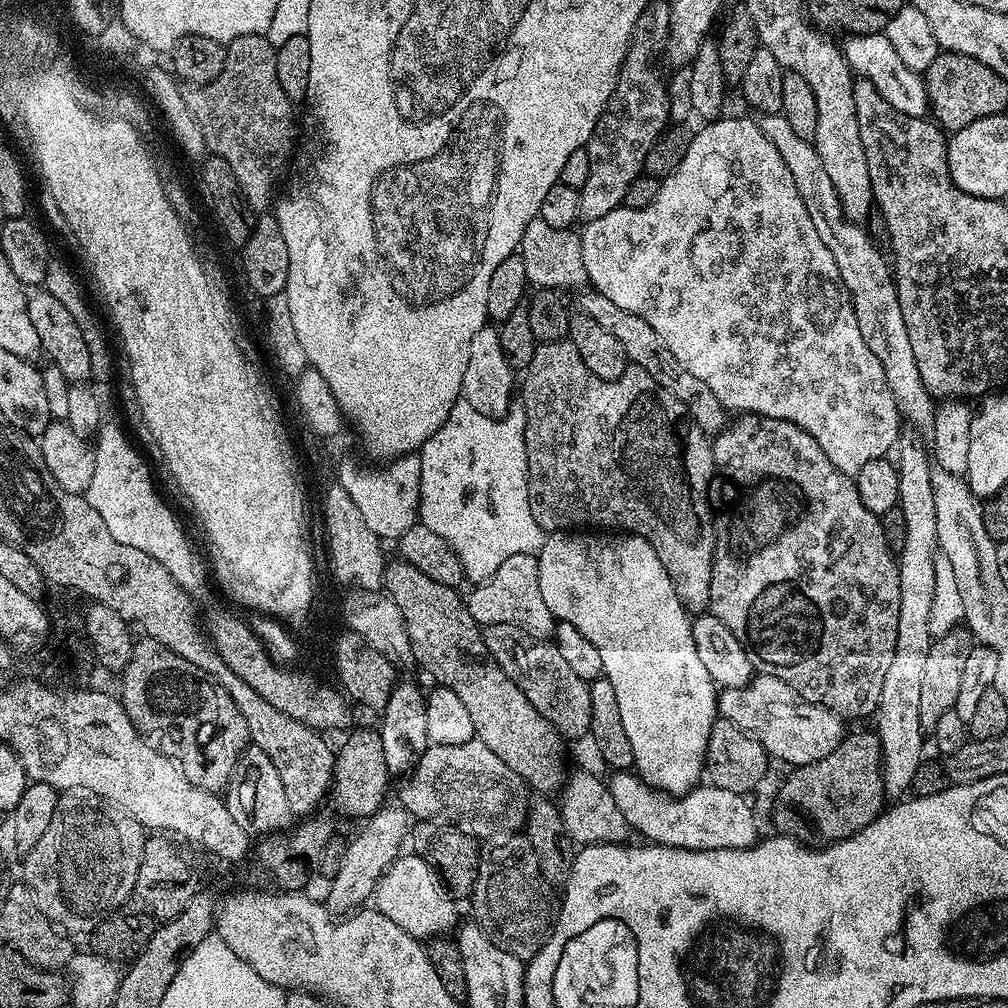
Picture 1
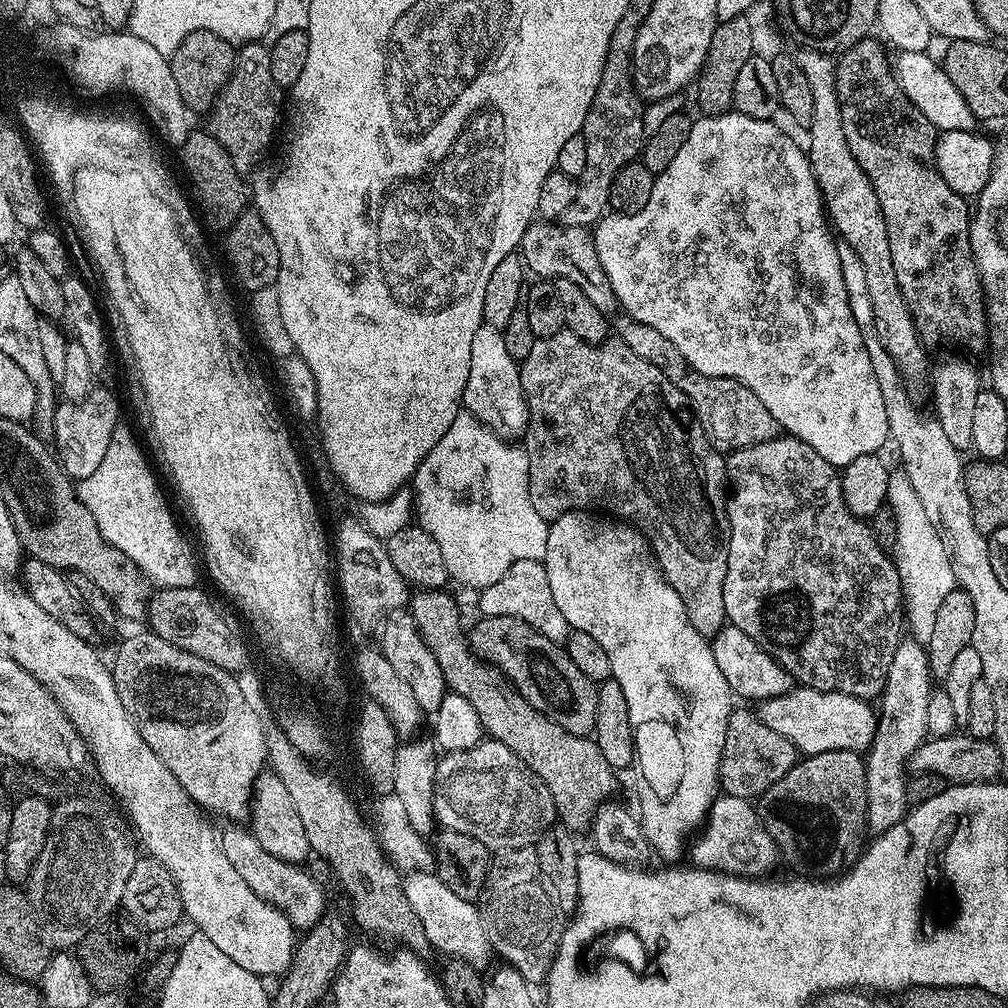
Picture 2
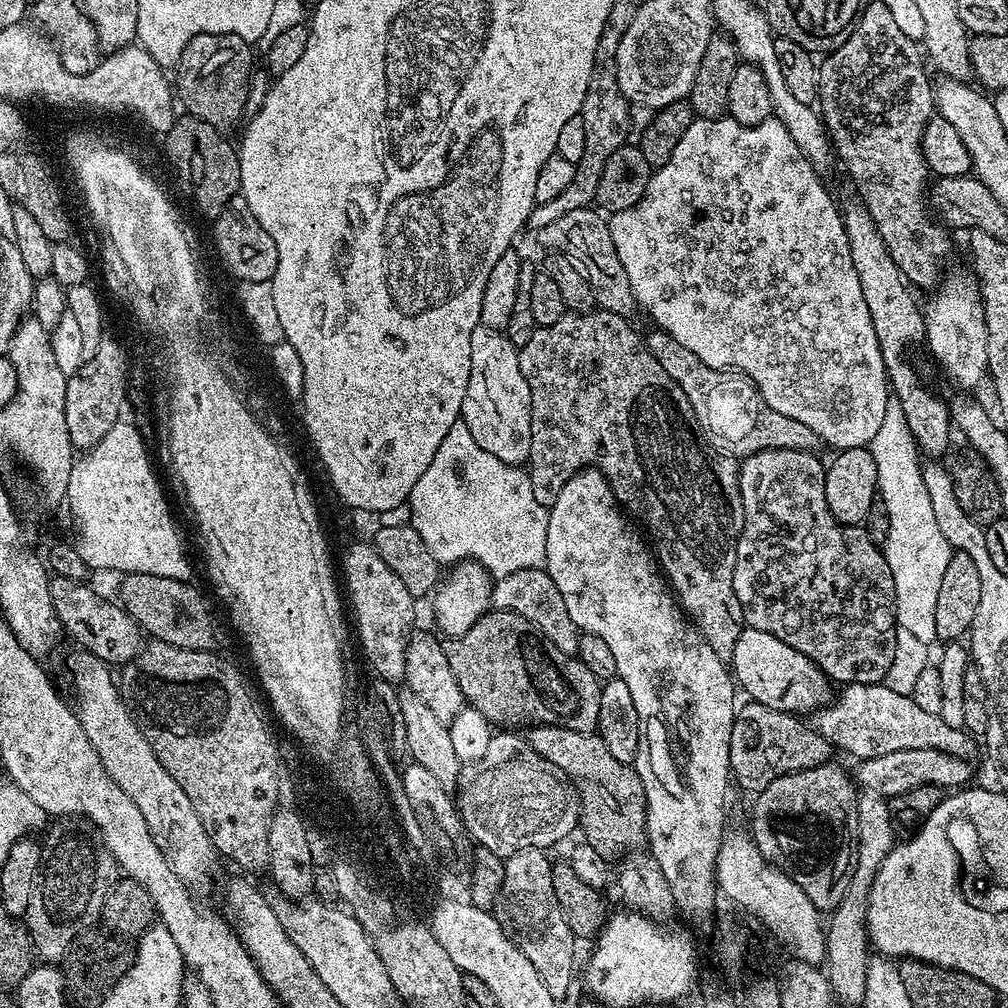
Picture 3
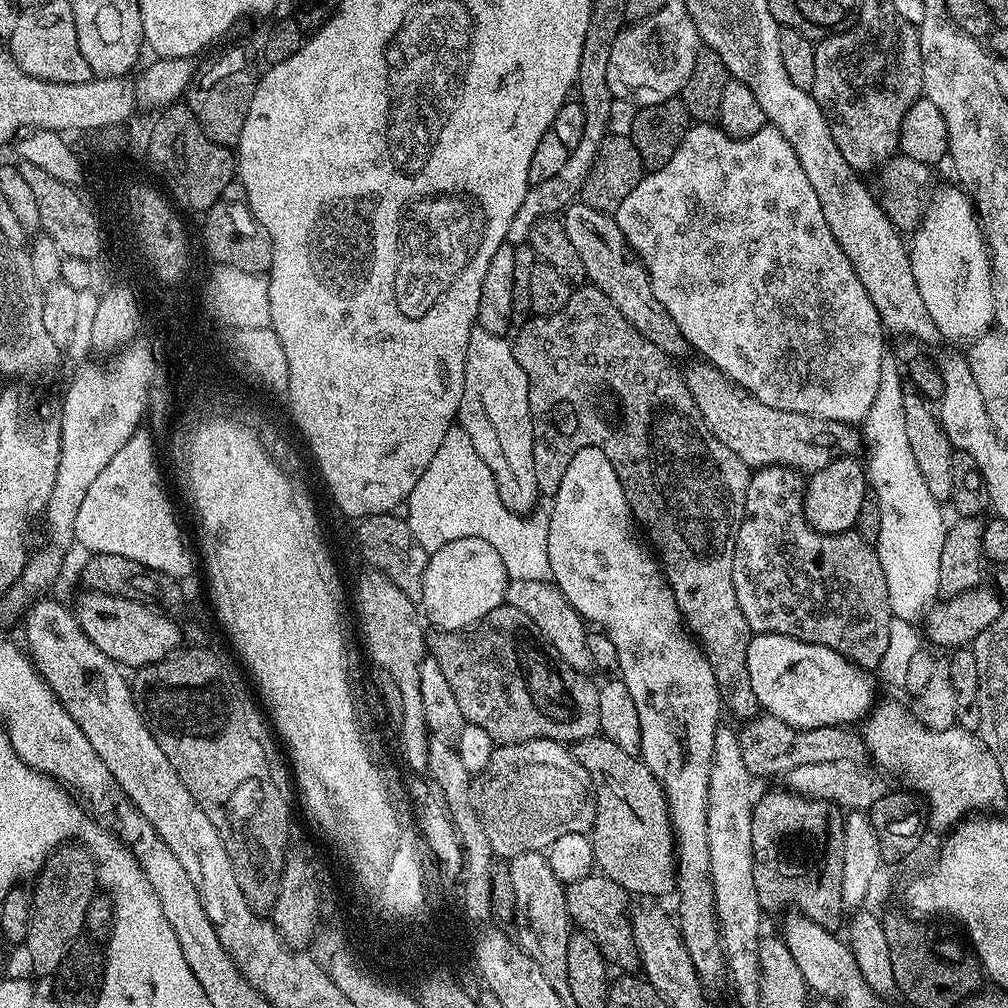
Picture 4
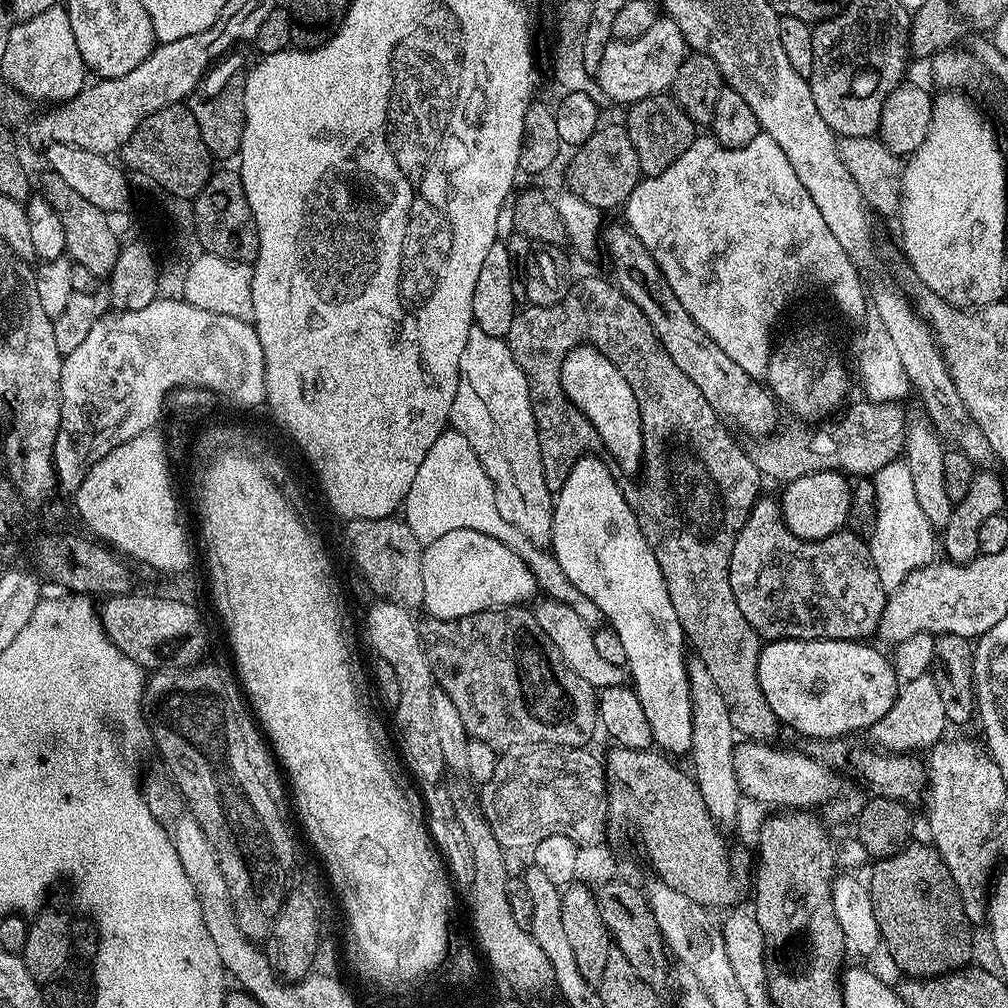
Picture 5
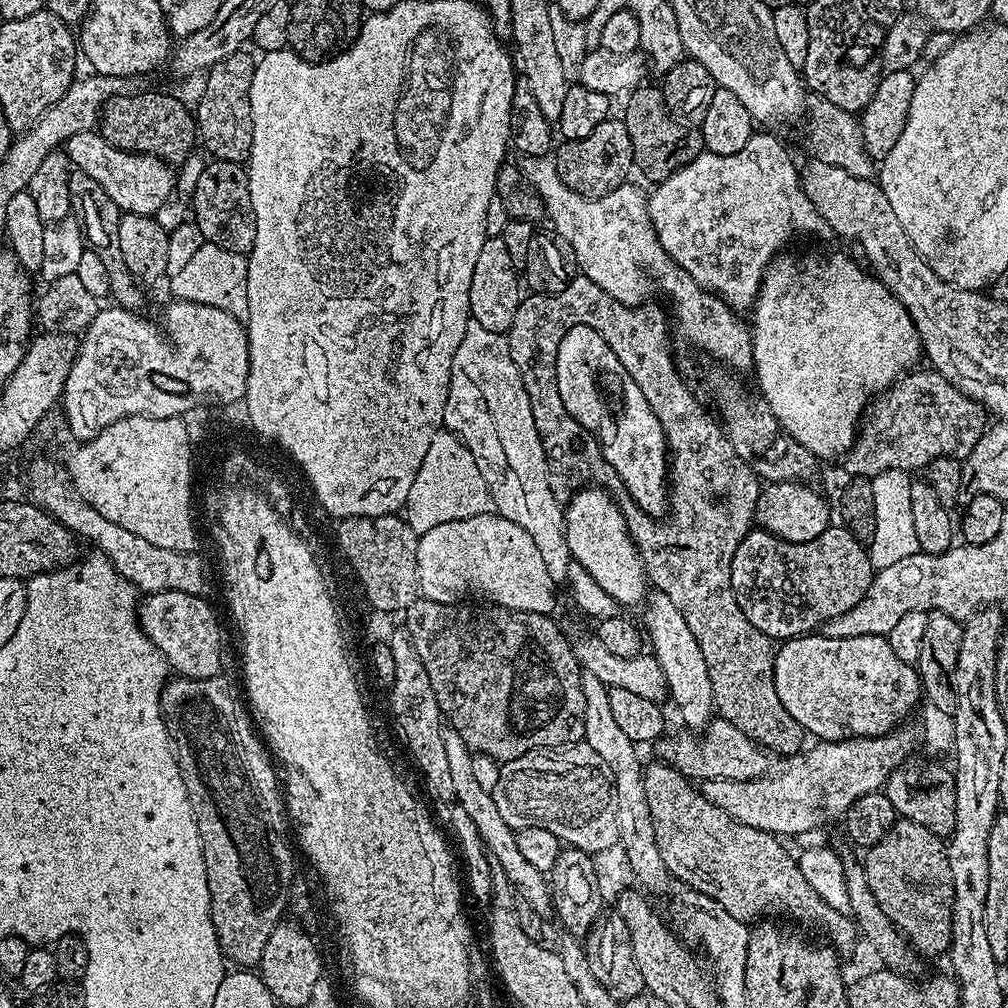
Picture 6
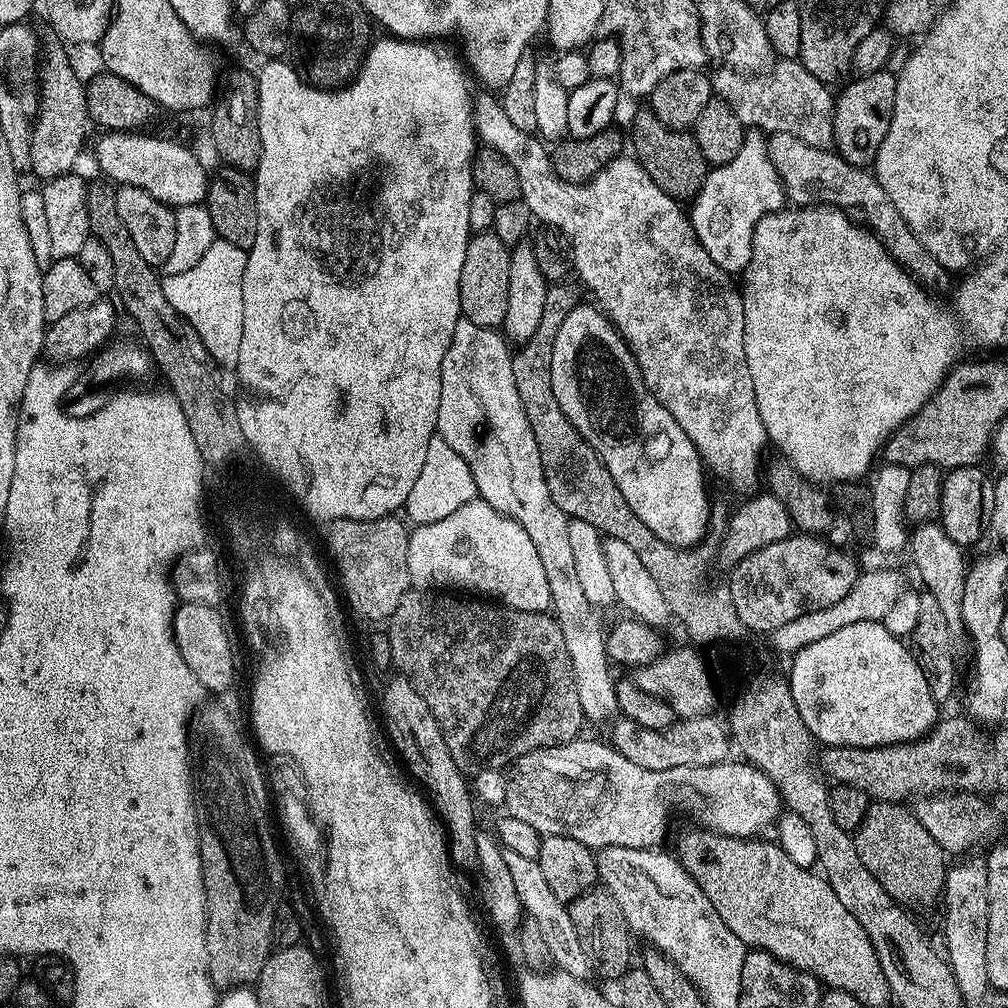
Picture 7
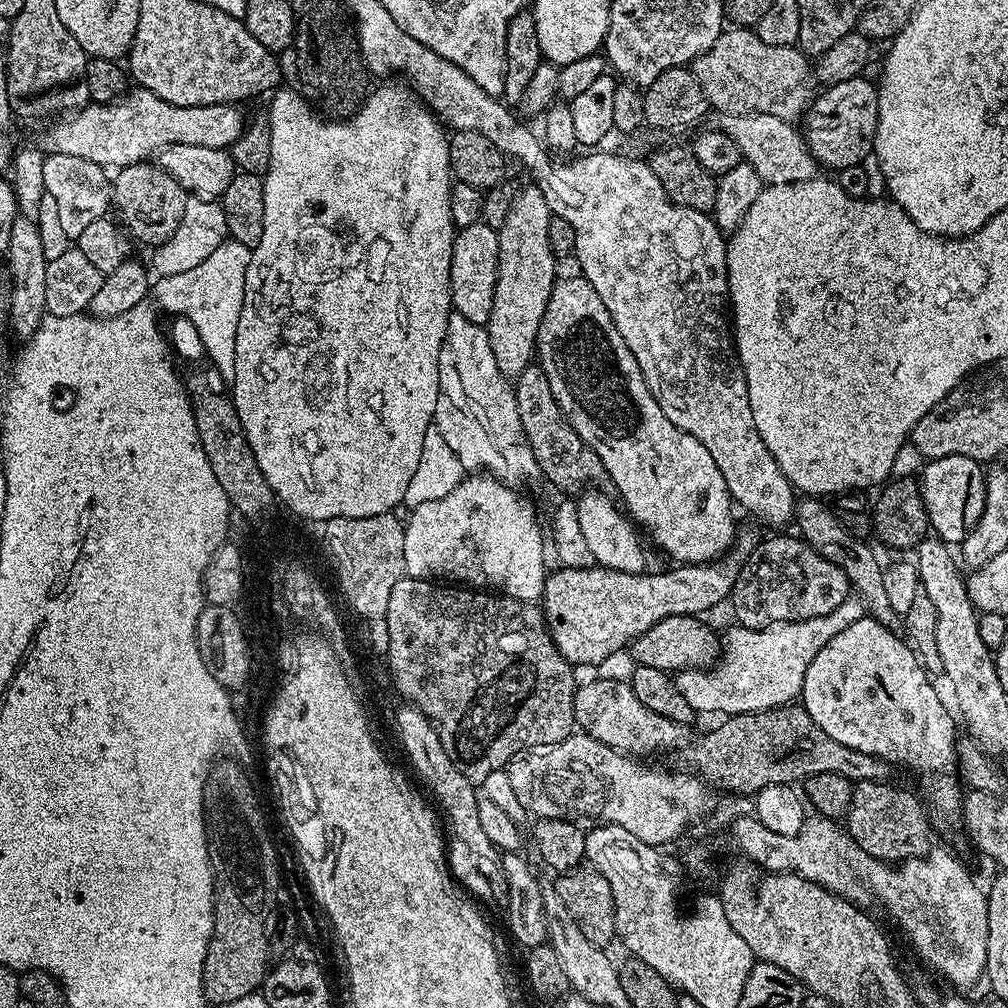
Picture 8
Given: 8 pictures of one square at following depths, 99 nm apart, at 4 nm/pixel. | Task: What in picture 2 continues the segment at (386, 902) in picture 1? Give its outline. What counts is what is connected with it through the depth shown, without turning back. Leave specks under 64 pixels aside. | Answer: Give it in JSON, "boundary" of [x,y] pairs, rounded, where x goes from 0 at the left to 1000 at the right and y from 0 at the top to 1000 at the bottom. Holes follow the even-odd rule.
{"boundary":[[[406,865],[400,870],[403,895],[407,895],[407,903],[415,907],[415,915],[423,927],[426,938],[437,944],[441,944],[441,949],[461,952],[474,962],[480,962],[484,956],[484,948],[489,947],[488,936],[482,931],[476,905],[471,896],[466,893],[454,891],[446,879],[438,875],[437,870],[430,865]]]}

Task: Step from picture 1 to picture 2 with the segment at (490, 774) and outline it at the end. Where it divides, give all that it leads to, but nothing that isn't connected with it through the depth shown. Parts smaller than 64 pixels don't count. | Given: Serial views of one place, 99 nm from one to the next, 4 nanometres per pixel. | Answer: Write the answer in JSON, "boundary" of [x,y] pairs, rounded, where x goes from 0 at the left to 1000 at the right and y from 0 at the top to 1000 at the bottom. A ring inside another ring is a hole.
{"boundary":[[[487,732],[477,733],[476,737],[471,738],[467,744],[458,744],[457,746],[440,746],[433,755],[433,771],[430,778],[430,798],[429,806],[432,810],[432,816],[438,822],[445,825],[457,825],[458,827],[466,827],[466,831],[474,831],[474,835],[478,835],[486,843],[499,843],[501,841],[522,841],[531,838],[536,832],[536,828],[543,825],[545,821],[553,816],[554,811],[552,801],[550,800],[550,792],[546,792],[546,784],[529,768],[521,758],[512,751],[502,740],[498,740],[498,736]]]}

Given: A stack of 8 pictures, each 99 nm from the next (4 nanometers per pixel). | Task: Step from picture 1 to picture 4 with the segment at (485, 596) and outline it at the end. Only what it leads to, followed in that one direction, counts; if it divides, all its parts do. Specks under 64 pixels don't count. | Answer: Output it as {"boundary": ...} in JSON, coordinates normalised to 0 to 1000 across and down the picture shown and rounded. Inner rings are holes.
{"boundary":[[[505,575],[500,594],[503,599],[510,601],[510,605],[518,605],[518,609],[522,609],[522,613],[526,613],[526,617],[530,617],[530,621],[538,625],[538,633],[542,633],[542,637],[546,637],[546,641],[550,641],[550,645],[558,649],[558,657],[580,669],[588,666],[585,644],[581,641],[584,629],[581,616],[573,609],[573,605],[569,605],[569,601],[565,601],[562,589],[558,589],[551,578]]]}

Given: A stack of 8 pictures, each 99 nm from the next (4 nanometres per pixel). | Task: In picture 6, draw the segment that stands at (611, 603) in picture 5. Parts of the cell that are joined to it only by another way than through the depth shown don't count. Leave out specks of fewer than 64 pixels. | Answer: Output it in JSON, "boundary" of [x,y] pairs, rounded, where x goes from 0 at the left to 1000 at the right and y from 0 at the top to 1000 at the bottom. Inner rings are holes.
{"boundary":[[[580,482],[563,497],[560,504],[560,529],[568,557],[580,563],[585,573],[589,573],[589,577],[593,577],[593,581],[601,585],[601,589],[605,589],[612,600],[634,600],[640,594],[641,572],[635,548],[625,534],[619,511],[601,486]]]}

